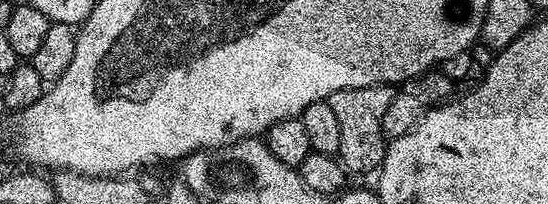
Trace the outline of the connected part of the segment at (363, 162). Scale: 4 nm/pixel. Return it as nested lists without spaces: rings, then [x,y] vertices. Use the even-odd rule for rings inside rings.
[[[370,86],[369,88],[345,88],[341,92],[333,92],[327,98],[329,108],[337,115],[337,124],[341,127],[341,144],[338,159],[344,170],[355,174],[367,174],[378,171],[383,165],[383,157],[387,151],[388,139],[383,136],[383,117],[393,104],[395,90],[391,86]]]

